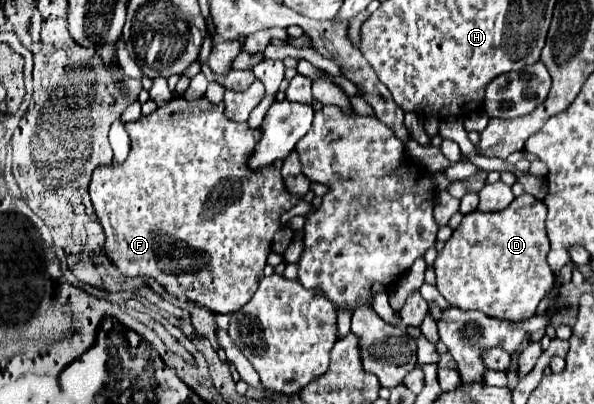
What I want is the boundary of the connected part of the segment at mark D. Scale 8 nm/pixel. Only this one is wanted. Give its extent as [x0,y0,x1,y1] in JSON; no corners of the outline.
[434,193,556,321]

